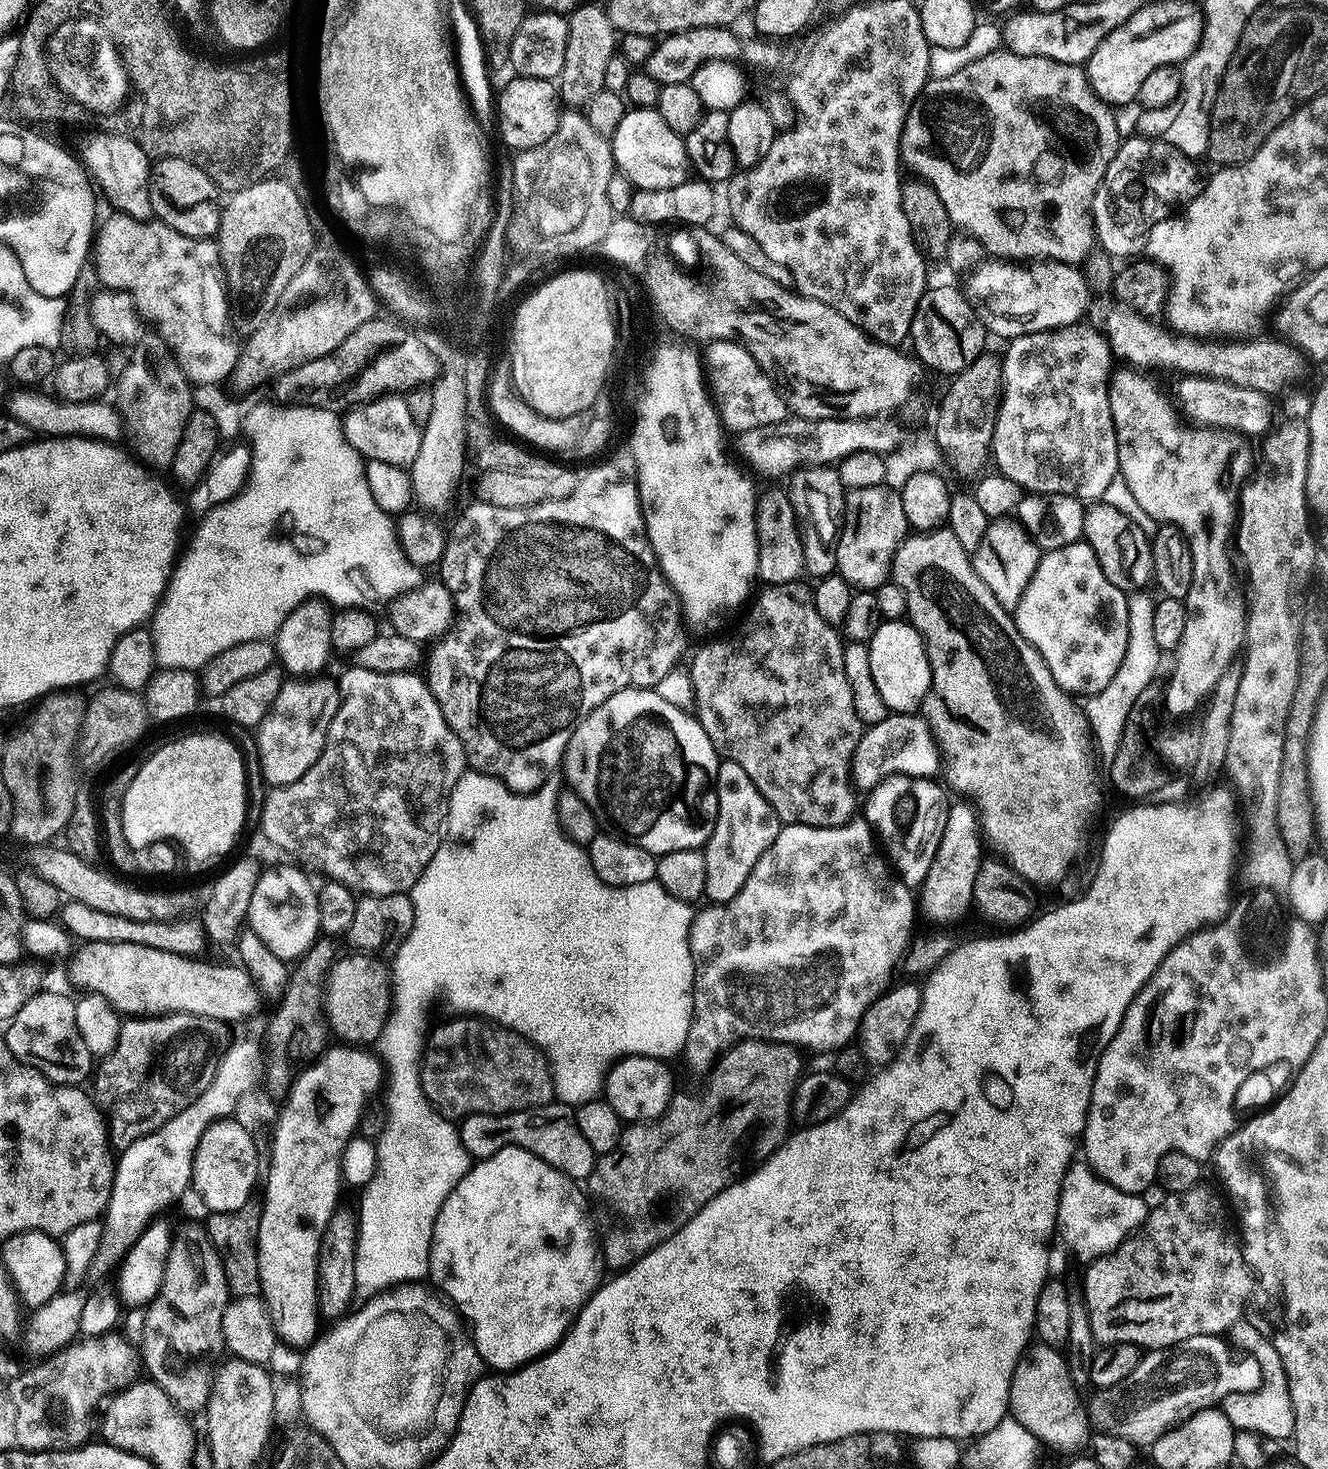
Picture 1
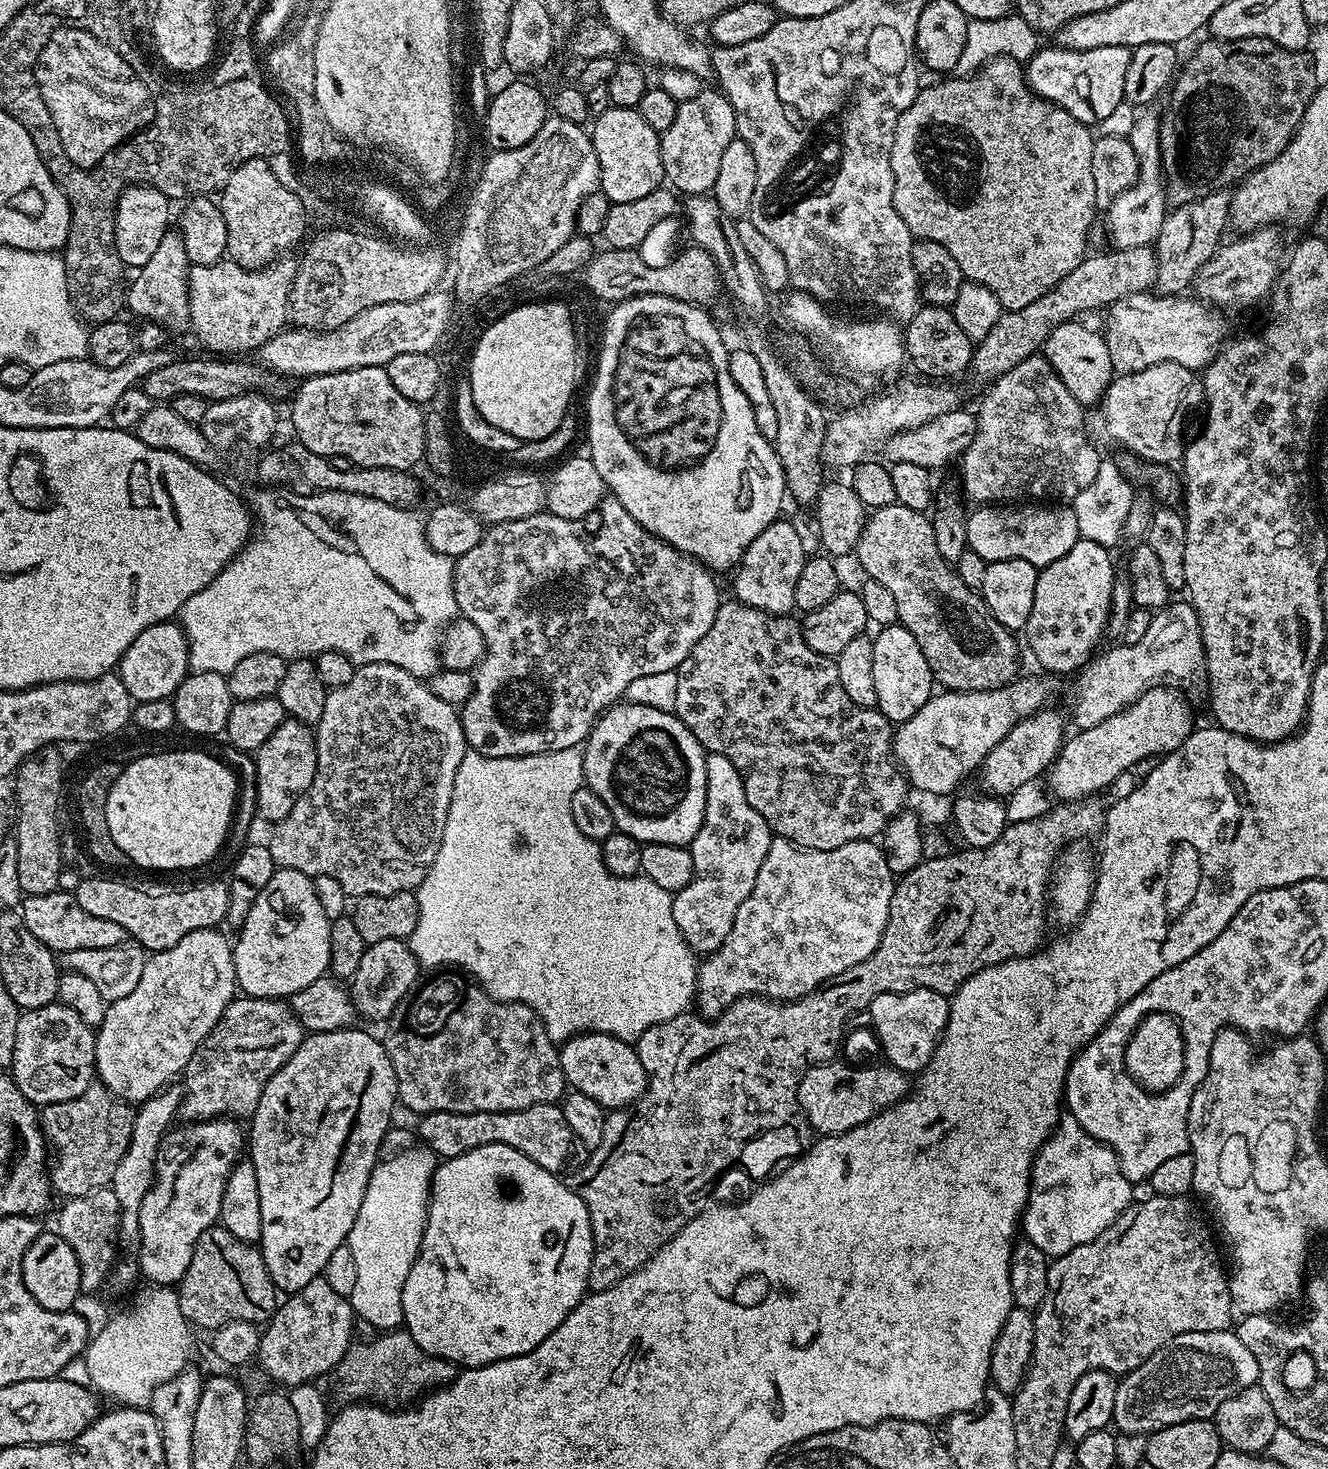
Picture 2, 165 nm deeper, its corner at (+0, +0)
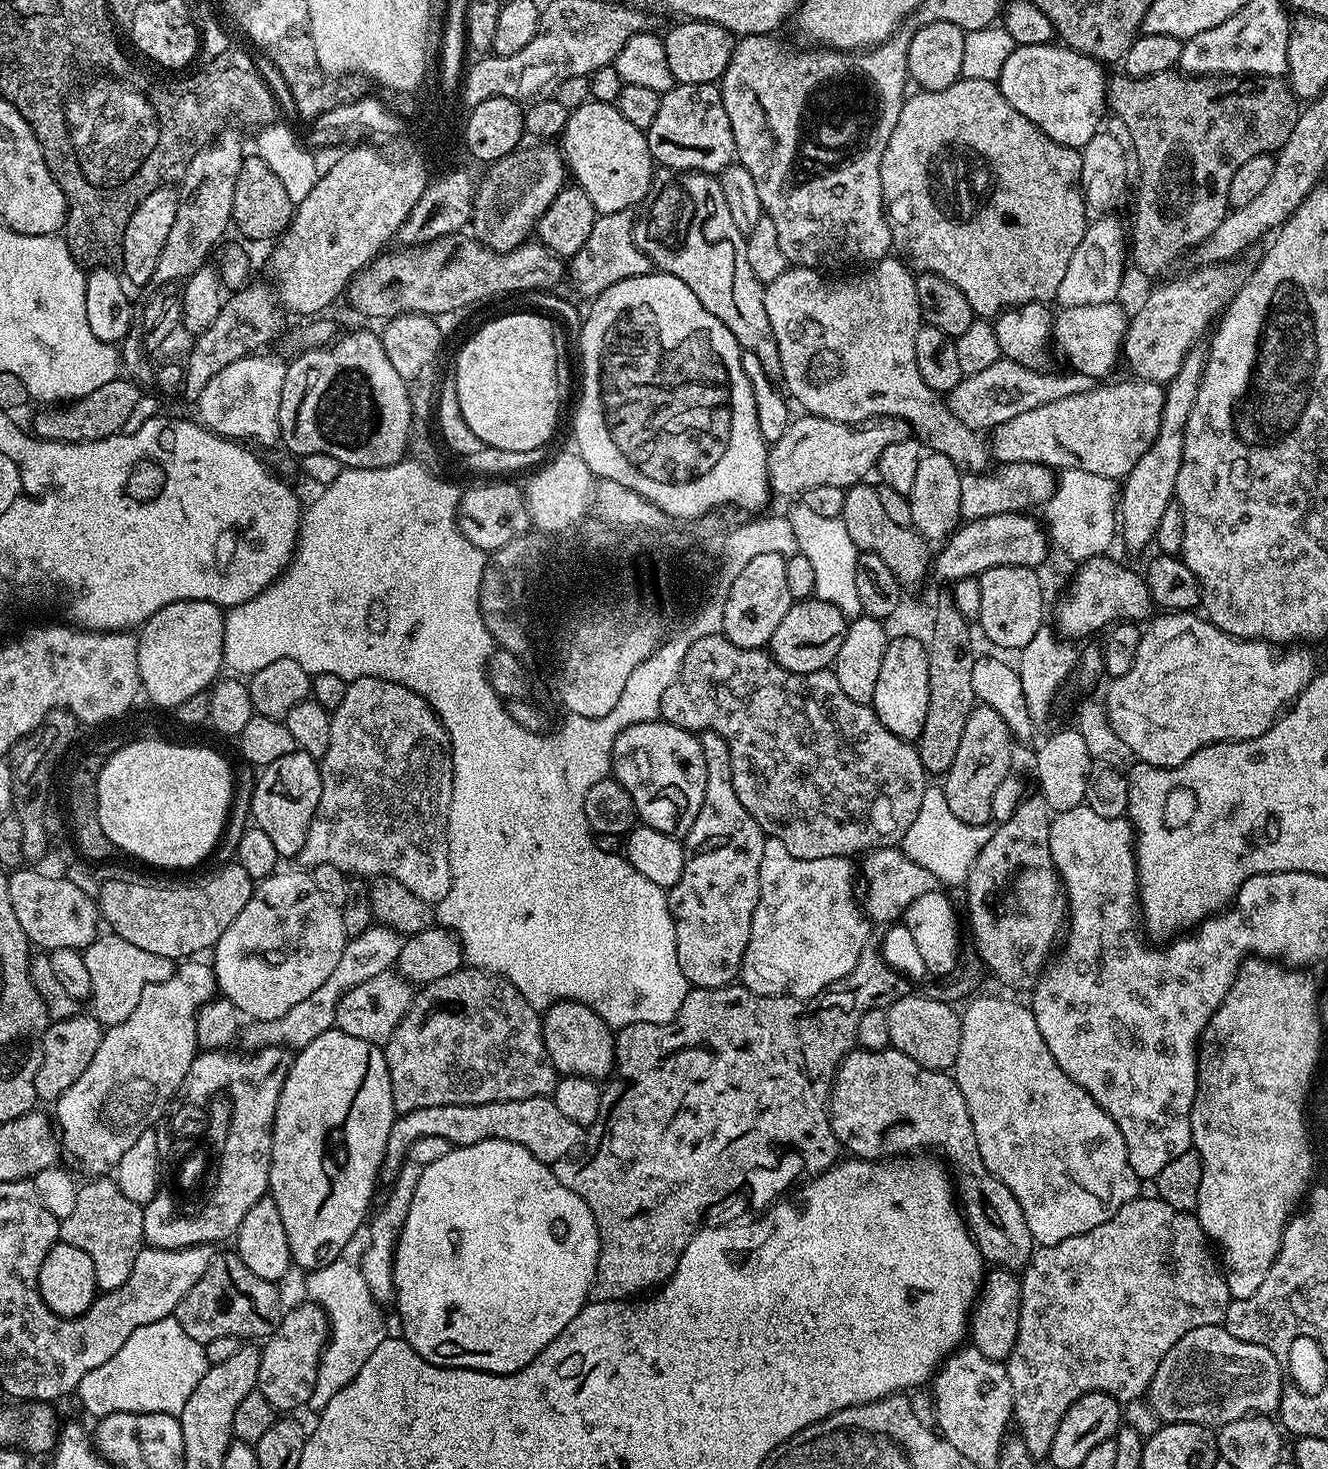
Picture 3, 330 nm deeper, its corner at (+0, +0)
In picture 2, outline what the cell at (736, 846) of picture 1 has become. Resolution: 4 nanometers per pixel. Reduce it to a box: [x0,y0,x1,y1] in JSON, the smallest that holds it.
[672,752,774,954]

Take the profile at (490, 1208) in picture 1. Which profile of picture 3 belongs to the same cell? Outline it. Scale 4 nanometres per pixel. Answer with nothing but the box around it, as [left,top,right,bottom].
[392,1140,600,1376]

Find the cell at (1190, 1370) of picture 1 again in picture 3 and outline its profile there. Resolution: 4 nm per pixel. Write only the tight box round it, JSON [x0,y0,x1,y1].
[1146,1324,1285,1424]

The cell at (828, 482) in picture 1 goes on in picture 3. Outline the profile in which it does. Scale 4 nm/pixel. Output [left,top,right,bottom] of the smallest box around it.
[632,167,783,381]

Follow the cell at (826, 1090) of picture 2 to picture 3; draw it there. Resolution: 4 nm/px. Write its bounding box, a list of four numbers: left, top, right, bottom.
[828,1046,1034,1273]

